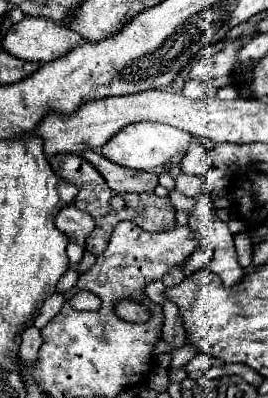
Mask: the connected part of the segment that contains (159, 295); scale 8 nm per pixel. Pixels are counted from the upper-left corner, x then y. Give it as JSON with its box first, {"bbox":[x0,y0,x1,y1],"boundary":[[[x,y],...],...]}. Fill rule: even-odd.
{"bbox":[144,281,165,306],"boundary":[[[153,281],[145,287],[144,292],[151,301],[162,306],[165,302],[165,289],[161,281]]]}

